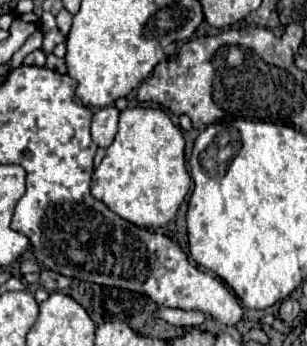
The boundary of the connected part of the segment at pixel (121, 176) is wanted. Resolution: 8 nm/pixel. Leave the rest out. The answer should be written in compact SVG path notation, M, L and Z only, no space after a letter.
M125 109L119 117L115 141L107 149L101 165L93 171L91 195L137 227L163 227L175 219L175 213L191 187L183 151L185 139L181 129L173 125L161 109Z

